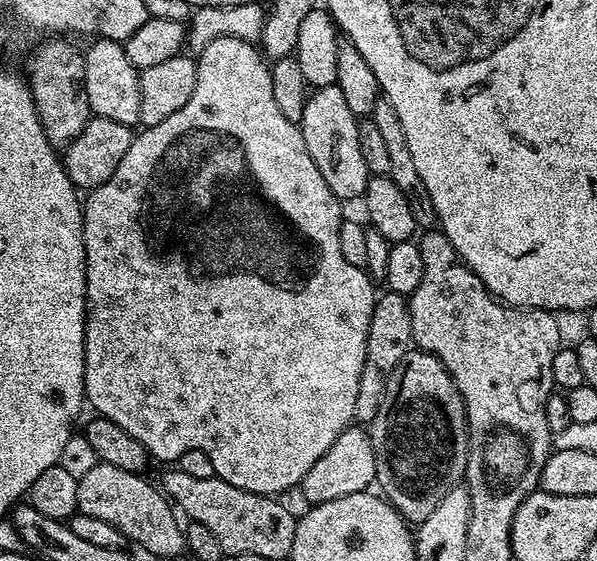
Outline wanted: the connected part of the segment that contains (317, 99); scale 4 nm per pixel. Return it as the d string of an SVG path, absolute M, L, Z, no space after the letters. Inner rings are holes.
M334 84L316 87L310 93L299 123L303 144L307 144L311 160L315 160L315 168L323 172L327 188L331 188L338 200L360 199L371 177L367 164L363 164L363 152L359 149L358 121L357 115L351 112L343 92L339 92L339 88Z

